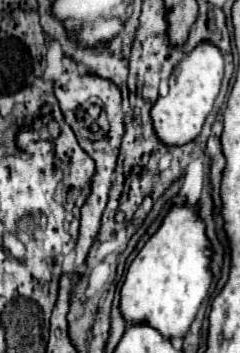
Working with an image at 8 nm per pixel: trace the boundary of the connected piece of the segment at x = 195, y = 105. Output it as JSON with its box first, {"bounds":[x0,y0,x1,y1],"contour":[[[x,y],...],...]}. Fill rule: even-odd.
{"bounds":[150,43,224,147],"contour":[[[210,43],[198,45],[186,59],[182,59],[174,67],[172,77],[170,77],[168,95],[160,97],[152,105],[152,111],[150,111],[154,131],[164,145],[178,147],[178,145],[186,145],[198,137],[198,133],[202,131],[202,125],[204,125],[204,121],[206,121],[208,113],[212,111],[212,105],[218,97],[222,73],[224,73],[222,53],[218,47],[214,47]]]}

